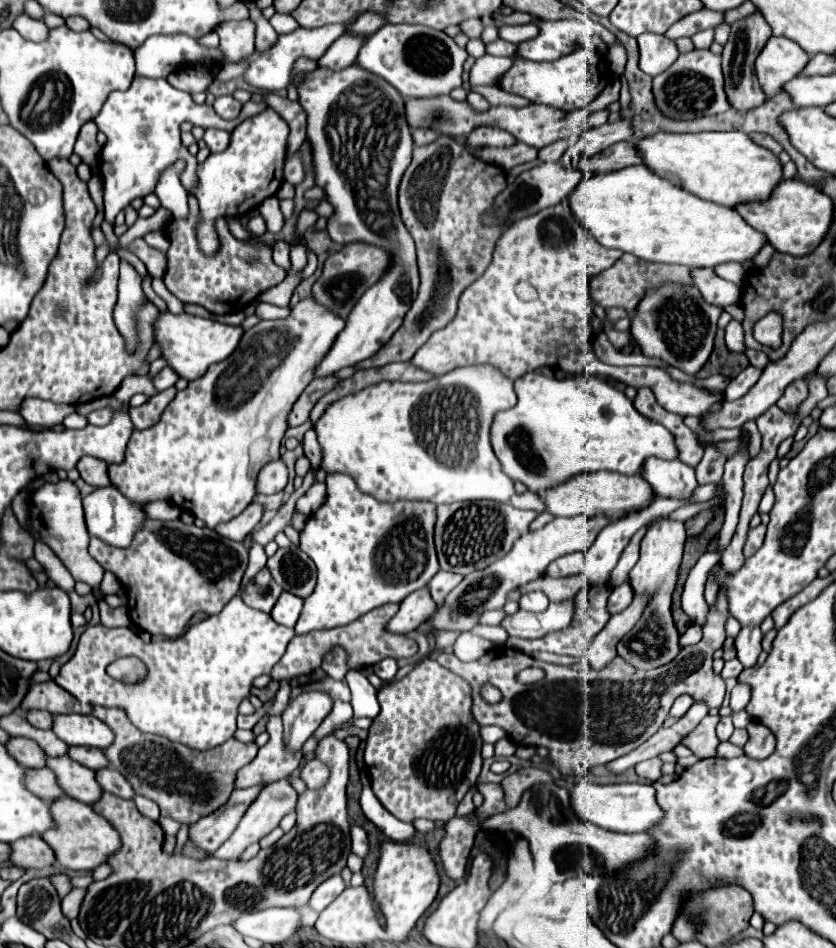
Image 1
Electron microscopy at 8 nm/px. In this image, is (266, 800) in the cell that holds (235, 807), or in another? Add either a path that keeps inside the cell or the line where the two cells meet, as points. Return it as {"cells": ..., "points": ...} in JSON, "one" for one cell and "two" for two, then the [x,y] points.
{"cells":"two","points":[[214,855],[214,852],[232,835],[236,826],[240,823],[244,812],[248,810],[248,806],[261,792],[263,785]]}

